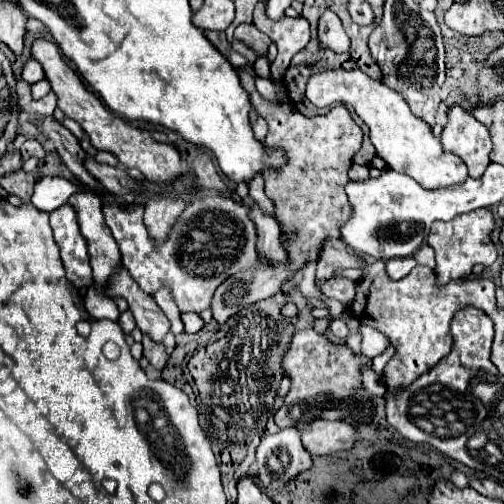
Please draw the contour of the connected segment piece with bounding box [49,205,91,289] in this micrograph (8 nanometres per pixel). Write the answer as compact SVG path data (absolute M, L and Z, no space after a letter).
M61 205L51 211L51 229L53 237L61 249L61 261L67 271L67 279L77 287L89 287L91 283L91 265L89 265L89 249L85 237L81 237L81 229L77 225L77 213L71 205Z

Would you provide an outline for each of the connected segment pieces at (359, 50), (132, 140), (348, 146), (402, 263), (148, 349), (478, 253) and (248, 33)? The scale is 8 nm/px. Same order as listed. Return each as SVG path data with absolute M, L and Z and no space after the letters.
M369 25L367 27L355 27L355 29L349 29L347 31L349 39L351 39L351 49L349 49L349 55L337 55L339 57L339 63L337 67L345 65L345 69L361 69L365 71L369 77L373 79L381 79L381 69L379 65L373 61L371 53L369 53L369 47L367 47L367 37L371 35L371 29Z
M35 39L31 45L31 55L33 59L37 59L45 71L45 79L51 83L51 89L57 93L59 97L59 109L71 117L73 121L77 121L81 125L81 129L89 135L91 145L99 151L111 151L113 155L117 155L117 159L125 165L125 167L135 167L139 169L147 179L151 181L171 181L173 177L177 177L179 173L183 173L187 169L185 161L181 161L179 151L167 143L167 135L161 131L149 131L149 129L139 129L127 121L123 121L119 115L113 115L101 101L99 97L85 89L85 85L81 83L81 79L77 77L77 73L61 59L59 49L55 49L53 41L47 39Z
M239 71L239 79L243 89L249 93L251 97L251 105L257 109L257 113L267 121L269 131L267 137L263 141L265 149L281 149L285 153L285 165L281 165L277 171L275 169L263 169L263 179L265 179L265 193L267 197L275 203L275 213L277 219L285 225L287 231L295 231L297 237L293 239L291 247L287 247L287 253L291 255L291 267L301 269L303 263L307 259L317 259L321 241L327 237L339 237L339 227L341 221L345 221L351 215L351 207L345 195L345 185L349 181L347 171L351 167L351 159L355 155L355 151L359 151L361 141L363 141L363 131L355 125L355 121L351 119L349 111L345 107L333 107L327 115L321 117L305 117L301 115L293 105L269 105L267 99L263 99L257 89L255 89L255 81L247 71Z
M403 257L403 259L389 259L387 261L387 273L391 279L401 279L407 277L411 273L413 267L417 267L419 263L413 257Z
M143 337L143 357L147 357L149 365L153 365L157 371L163 371L169 359L169 355L165 353L165 347L153 343L149 337Z
M477 209L467 215L459 215L451 221L435 221L433 229L427 237L427 243L435 249L437 269L435 275L441 285L453 279L465 279L471 275L473 265L481 263L485 267L493 265L497 261L497 247L493 243L493 231L497 229L497 223L493 219L491 209Z
M239 25L235 29L235 39L247 45L249 49L253 49L257 57L263 57L271 45L269 37L265 37L265 33L261 33L255 25Z

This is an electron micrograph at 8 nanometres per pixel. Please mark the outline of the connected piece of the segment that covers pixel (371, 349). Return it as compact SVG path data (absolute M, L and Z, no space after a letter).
M363 325L361 327L361 335L363 335L361 353L365 357L369 357L369 359L379 357L387 349L387 345L389 345L389 339L381 331L377 331L377 329L369 327L369 325Z

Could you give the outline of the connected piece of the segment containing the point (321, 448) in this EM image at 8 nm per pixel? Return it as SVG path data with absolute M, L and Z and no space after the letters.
M317 419L301 433L305 451L311 455L331 455L335 451L351 449L355 443L355 429L345 421Z

